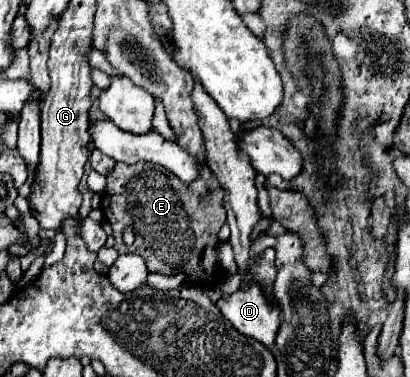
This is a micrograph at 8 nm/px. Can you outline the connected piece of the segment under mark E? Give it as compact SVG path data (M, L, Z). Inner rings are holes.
M117 163L115 171L107 175L103 215L113 227L115 249L121 255L141 255L151 273L183 273L187 283L199 283L203 287L213 287L223 281L217 255L217 233L225 223L223 187L219 187L219 181L209 167L201 171L197 181L183 183L179 177L153 163ZM125 227L133 227L137 235L131 247L121 241Z

